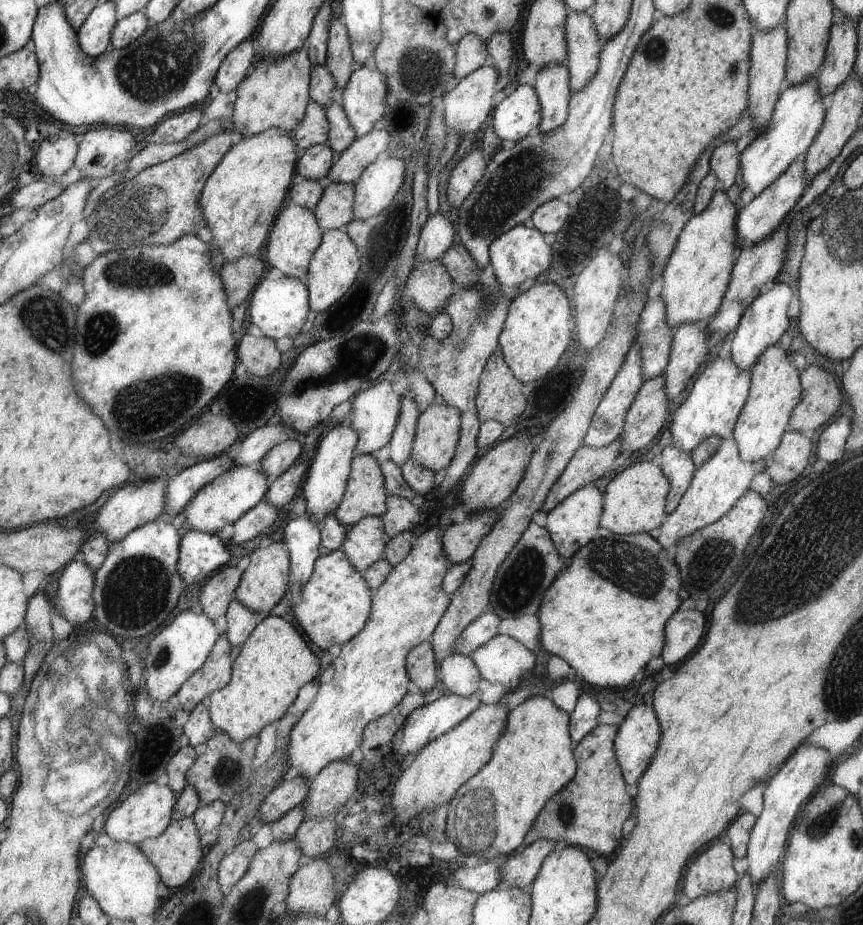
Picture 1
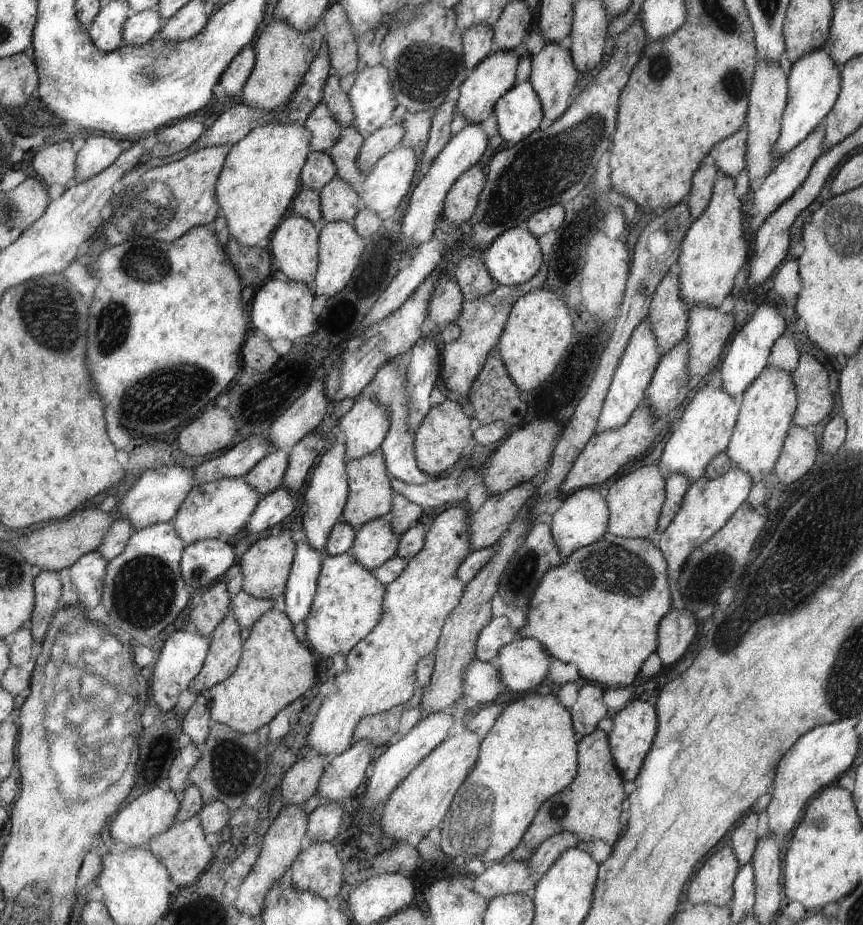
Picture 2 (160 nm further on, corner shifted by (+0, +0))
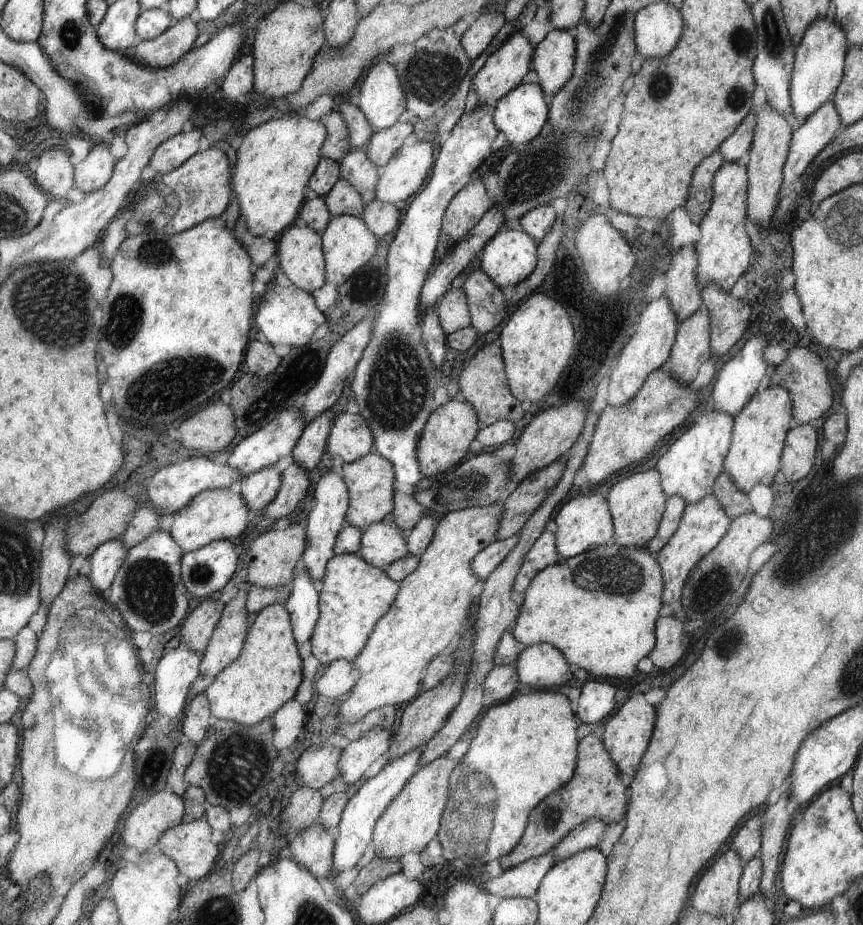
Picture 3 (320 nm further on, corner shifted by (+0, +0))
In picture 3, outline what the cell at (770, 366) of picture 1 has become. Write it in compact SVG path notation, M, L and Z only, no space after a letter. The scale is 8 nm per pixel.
M776 386L758 390L734 419L731 447L723 462L723 472L729 474L735 485L748 494L756 484L770 486L778 470L782 469L784 438L787 438L794 424L794 403L790 392Z

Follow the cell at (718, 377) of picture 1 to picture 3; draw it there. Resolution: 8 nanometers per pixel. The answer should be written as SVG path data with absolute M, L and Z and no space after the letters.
M716 410L709 411L709 414L702 419L699 419L698 416L694 426L690 426L688 431L682 434L682 436L670 446L668 451L660 456L655 468L658 469L662 475L662 487L668 497L676 495L683 498L687 504L692 504L700 502L703 498L710 497L714 494L713 489L716 486L717 479L723 472L723 462L731 447L731 434L734 432L734 426L734 417L725 415L724 413L718 413Z

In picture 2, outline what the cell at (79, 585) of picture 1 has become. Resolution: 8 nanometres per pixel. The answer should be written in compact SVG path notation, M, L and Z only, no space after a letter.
M92 551L70 567L71 582L78 589L78 604L87 606L89 611L100 604L109 562L101 552Z

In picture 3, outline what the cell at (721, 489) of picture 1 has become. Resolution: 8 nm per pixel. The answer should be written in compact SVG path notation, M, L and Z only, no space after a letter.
M712 494L702 501L685 506L679 527L672 538L657 552L659 565L663 571L663 603L670 606L674 602L682 602L683 590L695 566L707 556L715 546L723 540L731 526L732 519L718 504L717 498Z

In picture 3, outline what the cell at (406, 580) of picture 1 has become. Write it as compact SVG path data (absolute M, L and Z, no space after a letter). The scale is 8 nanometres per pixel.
M502 502L481 507L460 508L458 511L446 513L438 521L432 542L426 552L419 557L418 568L400 582L400 590L391 609L379 620L371 634L363 652L354 660L354 666L362 671L359 681L351 688L350 698L340 703L339 717L343 724L357 723L371 710L384 705L404 704L415 700L418 696L420 682L427 676L427 669L436 654L444 652L450 644L460 638L462 628L468 624L468 614L472 610L472 588L478 582L477 574L473 571L473 559L483 552L488 545L497 540L501 519L504 518Z

